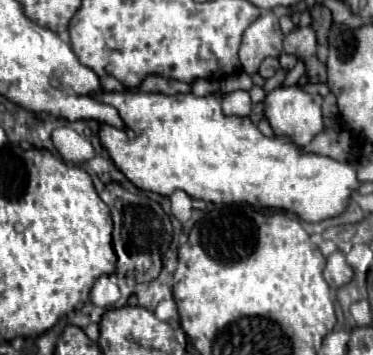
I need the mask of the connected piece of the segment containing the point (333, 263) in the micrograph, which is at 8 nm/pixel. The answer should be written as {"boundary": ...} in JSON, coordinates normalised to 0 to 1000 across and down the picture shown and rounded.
{"boundary":[[[898,704],[893,715],[877,721],[877,744],[871,744],[871,766],[866,766],[877,800],[887,811],[909,811],[920,800],[930,800],[946,783],[946,761],[925,732],[925,715],[914,704]]]}

